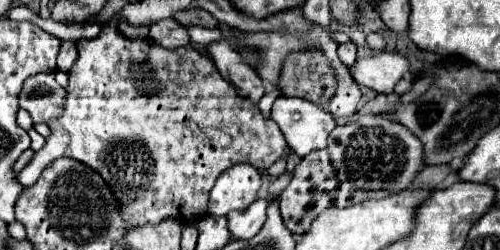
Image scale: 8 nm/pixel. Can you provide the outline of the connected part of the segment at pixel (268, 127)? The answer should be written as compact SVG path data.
M106 22L100 30L100 34L92 40L80 40L76 44L78 48L78 58L74 62L74 66L70 68L68 72L68 88L66 88L66 100L64 100L64 108L62 108L62 114L56 116L54 120L48 122L50 126L50 136L46 138L46 144L42 150L34 152L32 160L28 162L28 166L16 176L16 180L20 180L22 188L28 188L32 186L40 172L56 158L74 158L86 166L90 166L94 172L98 172L104 182L110 186L114 198L118 200L118 206L120 206L120 216L128 222L128 228L140 228L144 224L160 224L162 220L166 218L180 218L182 214L182 222L188 224L188 222L198 222L200 218L204 218L208 214L208 194L216 182L216 178L230 166L238 164L238 162L248 162L252 164L254 168L268 168L270 164L274 164L284 148L286 148L286 140L284 140L284 134L280 132L278 124L270 118L264 118L260 108L256 104L252 104L250 100L244 100L242 96L238 96L238 92L232 88L232 84L228 84L220 72L216 70L214 62L210 56L198 52L196 48L192 46L180 46L176 50L168 50L164 46L160 46L158 42L150 40L150 38L144 38L144 40L128 40L124 34L120 34L120 30L116 28L114 22Z

